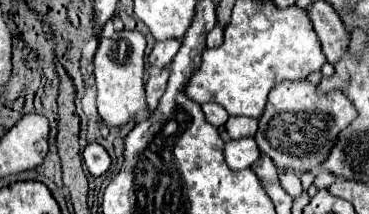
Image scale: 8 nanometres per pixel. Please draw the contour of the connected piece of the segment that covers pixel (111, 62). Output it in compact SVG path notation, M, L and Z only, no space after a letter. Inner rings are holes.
M120 31L112 39L102 39L94 55L94 79L98 87L98 115L106 127L130 123L138 111L146 111L144 101L144 49L146 39L138 31Z

